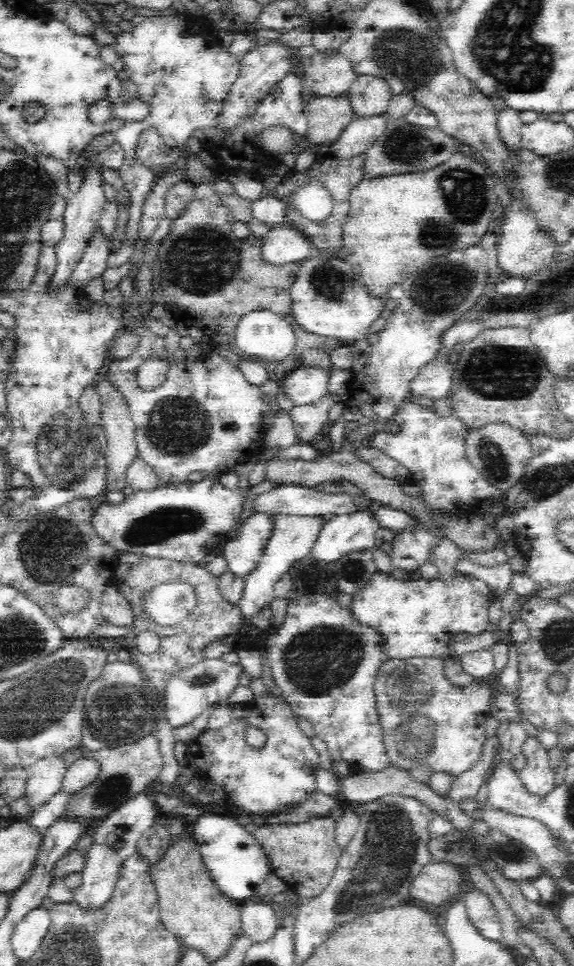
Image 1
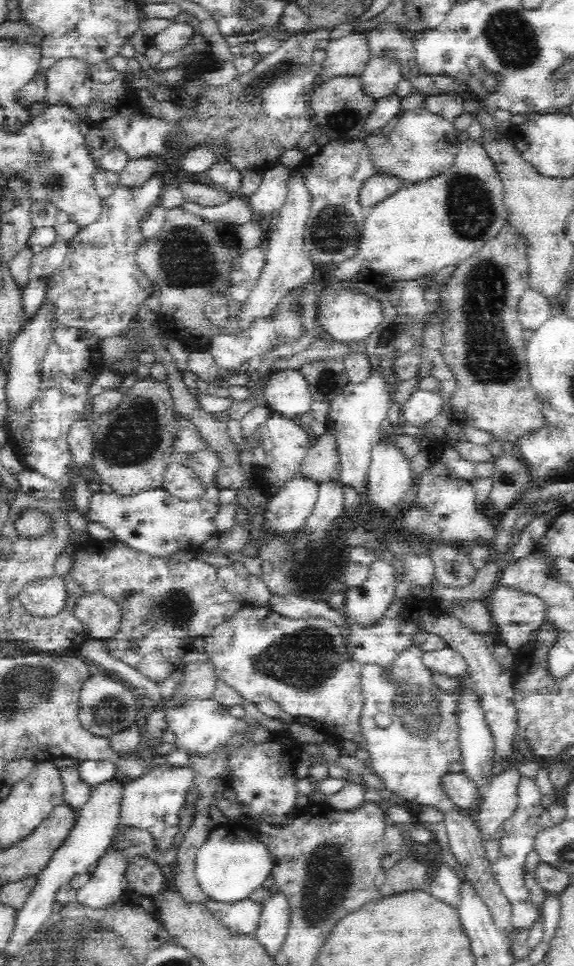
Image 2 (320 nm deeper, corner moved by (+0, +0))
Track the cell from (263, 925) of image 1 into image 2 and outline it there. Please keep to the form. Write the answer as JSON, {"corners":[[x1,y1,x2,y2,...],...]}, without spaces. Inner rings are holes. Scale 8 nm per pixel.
{"corners":[[210,899,204,903,214,911,222,925,228,927,232,933,241,935,253,935,256,932,258,920,264,910,262,903,258,904,250,899,233,903,216,902]]}

